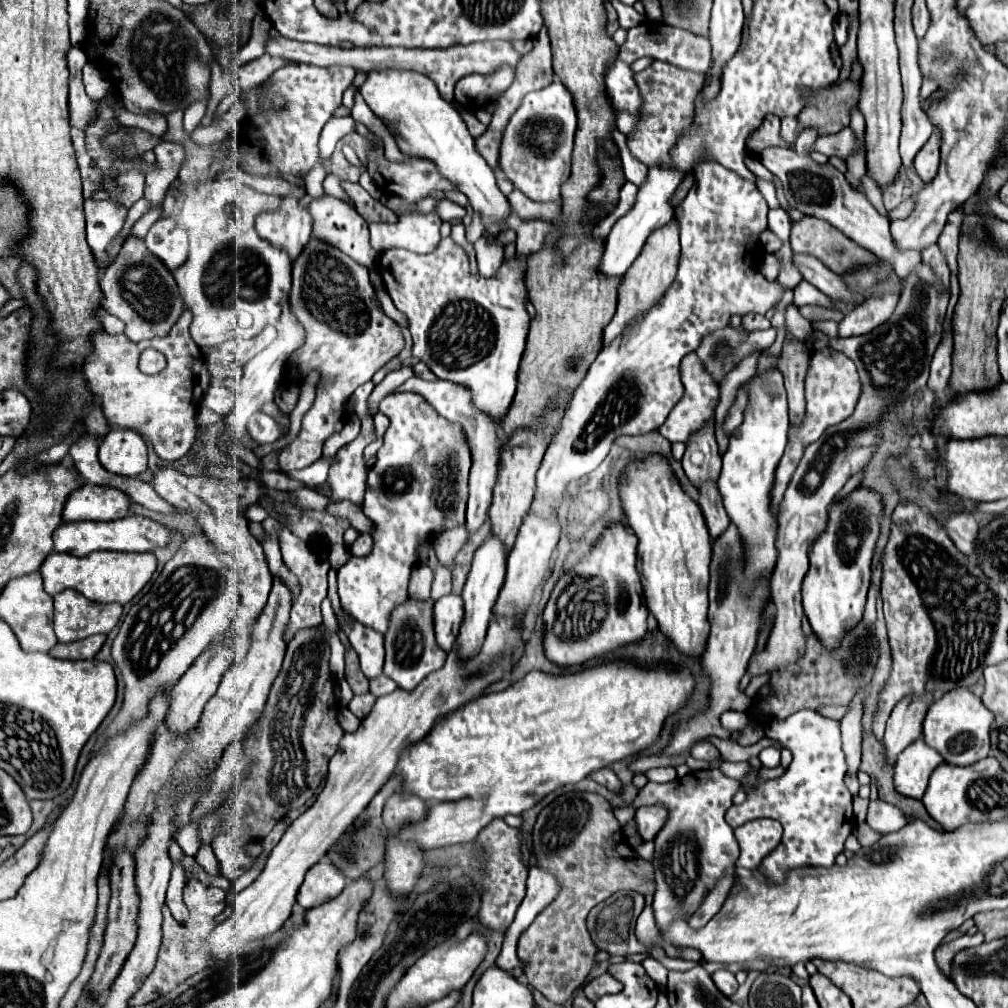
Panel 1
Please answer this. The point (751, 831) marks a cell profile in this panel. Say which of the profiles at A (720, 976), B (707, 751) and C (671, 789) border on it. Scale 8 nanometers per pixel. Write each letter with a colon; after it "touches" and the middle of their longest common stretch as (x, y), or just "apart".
A: apart
B: apart
C: touches (738, 846)

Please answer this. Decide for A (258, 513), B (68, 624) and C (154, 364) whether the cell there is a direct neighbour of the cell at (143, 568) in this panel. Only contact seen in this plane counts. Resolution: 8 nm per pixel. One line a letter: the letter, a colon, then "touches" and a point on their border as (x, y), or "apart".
A: apart
B: touches (88, 598)
C: apart

